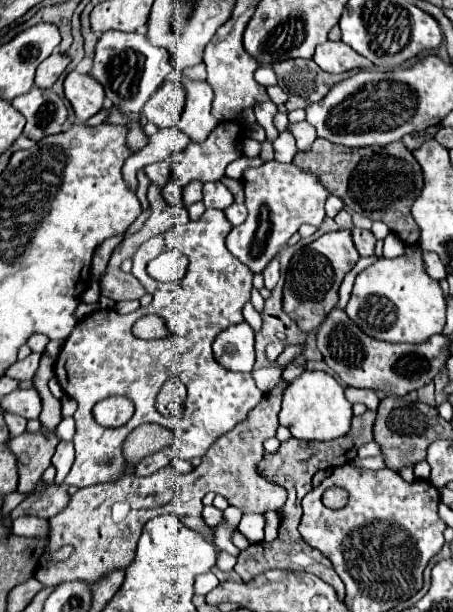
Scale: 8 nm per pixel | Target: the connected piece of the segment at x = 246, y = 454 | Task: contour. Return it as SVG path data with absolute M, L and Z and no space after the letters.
M281 381L275 389L271 389L263 399L261 403L249 413L249 417L239 423L233 431L229 431L227 435L219 437L215 441L215 445L211 445L211 449L203 455L201 463L191 471L191 473L177 473L171 465L155 471L153 475L149 477L135 477L135 475L127 475L127 477L121 477L117 483L101 483L101 485L93 485L93 487L84 487L79 489L75 494L71 495L69 505L55 517L49 519L49 525L51 525L51 533L49 533L49 553L65 547L65 545L73 545L73 555L65 561L51 561L47 557L47 563L45 567L41 567L35 577L43 583L43 585L59 585L59 583L65 583L65 581L99 581L101 577L105 577L109 571L113 569L125 569L133 557L135 557L135 545L139 541L139 535L141 535L141 529L143 525L157 517L157 515L163 515L163 513L173 513L177 515L187 527L203 533L205 537L213 539L213 529L209 529L203 519L201 519L201 509L203 509L203 503L201 499L205 497L205 493L213 491L215 495L223 495L229 505L237 507L245 513L267 513L267 511L279 511L281 505L285 503L285 489L275 485L275 483L269 483L265 477L261 477L257 473L257 461L263 459L263 441L273 437L275 431L277 431L277 413L281 409L281 393L285 391L287 383Z

